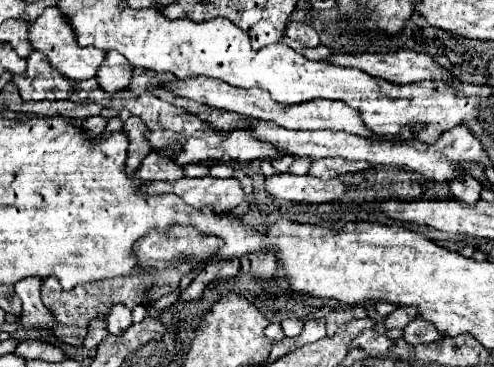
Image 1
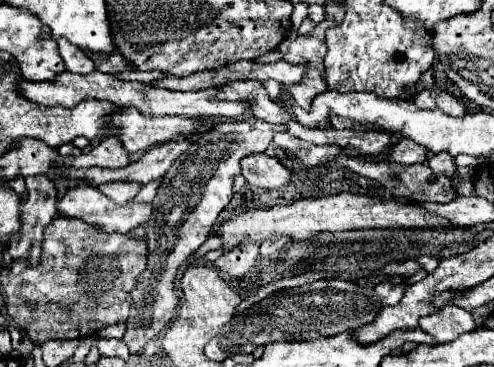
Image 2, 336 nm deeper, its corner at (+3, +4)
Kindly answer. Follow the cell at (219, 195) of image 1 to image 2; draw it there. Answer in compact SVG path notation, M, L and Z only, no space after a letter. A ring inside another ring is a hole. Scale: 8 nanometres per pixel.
M78 184L76 188L66 190L66 194L60 198L58 202L58 214L64 218L78 218L84 220L90 226L96 226L96 230L104 230L106 234L128 234L130 230L134 230L138 224L148 222L152 208L148 204L136 204L136 202L128 202L124 206L114 204L110 198L106 198L104 194L100 194L100 190L92 184Z

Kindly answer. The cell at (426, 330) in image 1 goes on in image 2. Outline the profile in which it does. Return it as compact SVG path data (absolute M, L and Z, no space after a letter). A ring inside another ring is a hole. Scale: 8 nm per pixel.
M446 306L432 316L420 318L420 328L442 344L442 342L452 342L464 332L476 330L476 324L468 310L458 306Z

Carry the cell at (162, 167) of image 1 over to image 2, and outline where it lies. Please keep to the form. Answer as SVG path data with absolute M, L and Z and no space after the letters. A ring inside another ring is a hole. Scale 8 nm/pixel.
M108 182L108 184L100 184L98 186L100 192L104 196L108 196L112 202L116 204L126 204L130 200L134 200L134 196L140 190L138 182Z

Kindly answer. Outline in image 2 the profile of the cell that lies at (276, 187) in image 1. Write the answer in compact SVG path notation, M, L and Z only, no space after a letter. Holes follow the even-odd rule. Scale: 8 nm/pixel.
M268 154L244 156L240 166L248 184L258 188L280 188L290 182L290 170L284 168L278 158Z

